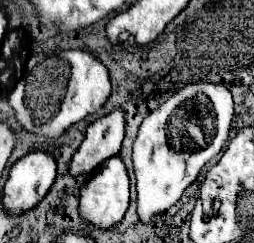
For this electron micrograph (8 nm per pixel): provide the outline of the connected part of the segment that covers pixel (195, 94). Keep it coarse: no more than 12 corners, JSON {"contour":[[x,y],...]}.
{"contour":[[192,82],[134,140],[138,216],[180,200],[228,140],[232,94]]}

